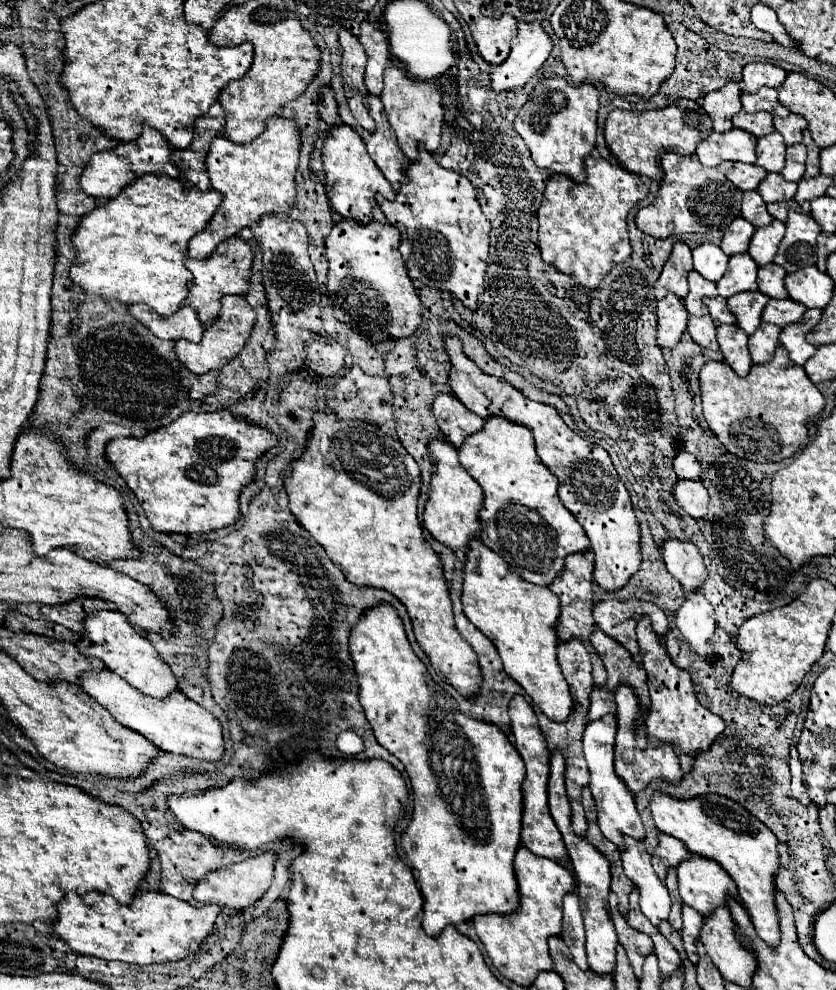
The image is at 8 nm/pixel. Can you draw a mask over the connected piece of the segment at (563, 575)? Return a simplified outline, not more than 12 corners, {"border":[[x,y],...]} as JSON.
{"border":[[570,554],[548,588],[560,596],[560,640],[578,638],[592,658],[594,684],[608,680],[590,634],[594,558]]}

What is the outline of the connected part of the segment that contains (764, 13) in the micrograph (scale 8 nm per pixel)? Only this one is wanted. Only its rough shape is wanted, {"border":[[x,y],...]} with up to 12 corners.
{"border":[[766,4],[752,8],[752,22],[776,36],[778,44],[798,48]]}

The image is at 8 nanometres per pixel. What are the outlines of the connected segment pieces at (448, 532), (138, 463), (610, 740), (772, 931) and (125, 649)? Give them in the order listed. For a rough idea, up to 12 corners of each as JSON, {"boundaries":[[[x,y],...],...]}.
{"boundaries":[[[444,440],[434,460],[424,526],[454,552],[478,538],[482,488]],[[228,410],[180,416],[106,458],[156,532],[240,518],[278,438]],[[616,716],[584,730],[590,790],[602,834],[646,832],[626,784],[614,772]],[[654,792],[662,834],[716,860],[778,946],[776,836],[718,794]],[[90,614],[84,656],[160,700],[178,680],[124,614]]]}

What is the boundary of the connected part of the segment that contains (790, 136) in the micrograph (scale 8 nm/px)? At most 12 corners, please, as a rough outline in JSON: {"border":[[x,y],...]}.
{"border":[[798,114],[774,116],[786,146],[802,142],[808,122]]}

